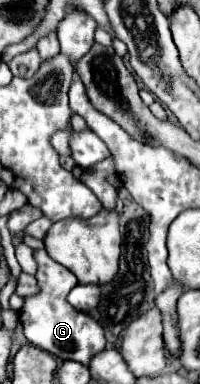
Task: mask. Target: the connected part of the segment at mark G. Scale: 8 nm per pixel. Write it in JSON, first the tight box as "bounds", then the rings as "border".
{"bounds":[20,250,106,364],"border":[[[36,250],[34,252],[38,270],[36,270],[36,280],[38,280],[38,292],[34,296],[28,296],[24,300],[24,306],[20,310],[20,322],[24,328],[24,336],[28,338],[30,344],[58,356],[64,360],[78,360],[82,364],[88,364],[90,358],[98,352],[104,350],[106,338],[102,326],[88,314],[74,310],[74,306],[68,304],[66,296],[70,290],[78,284],[76,276],[54,262],[46,250]]]}

